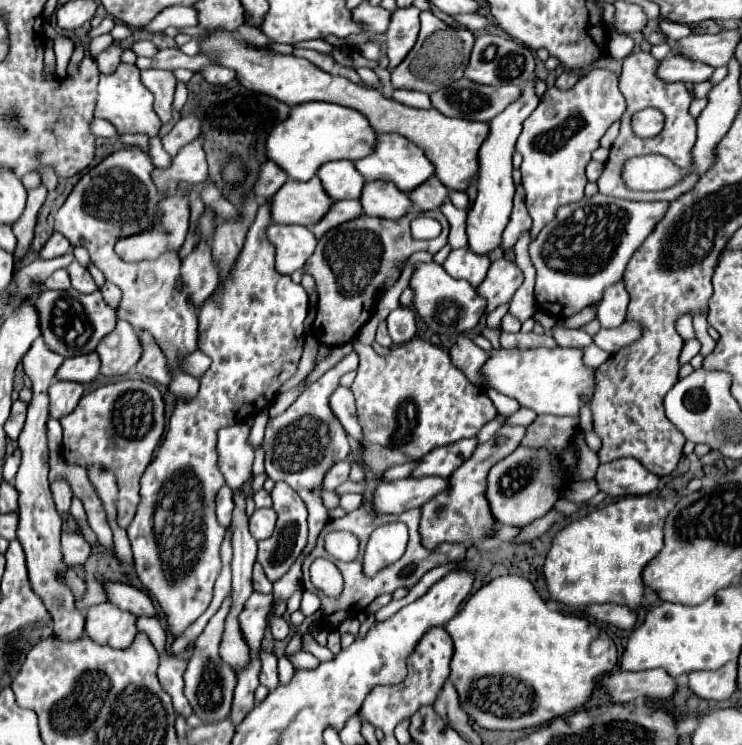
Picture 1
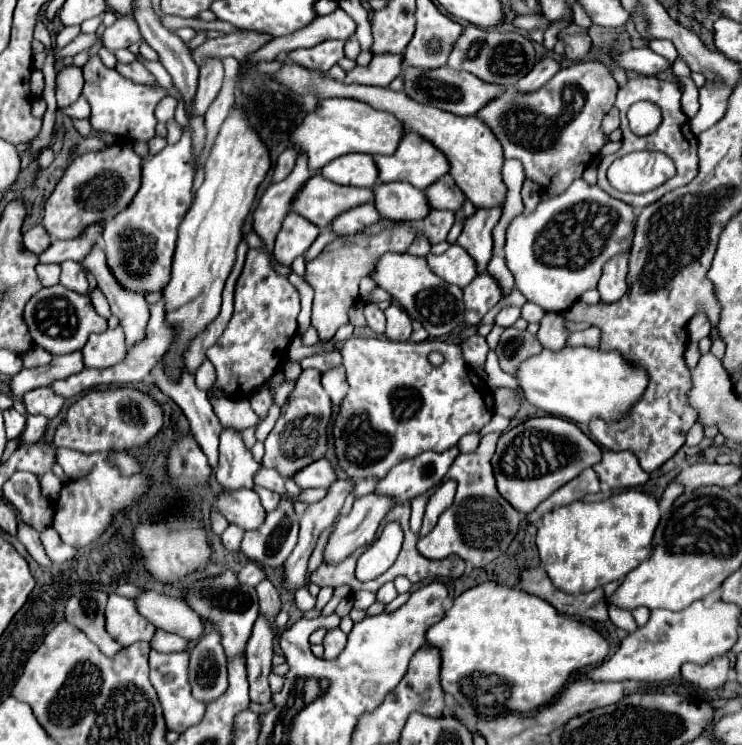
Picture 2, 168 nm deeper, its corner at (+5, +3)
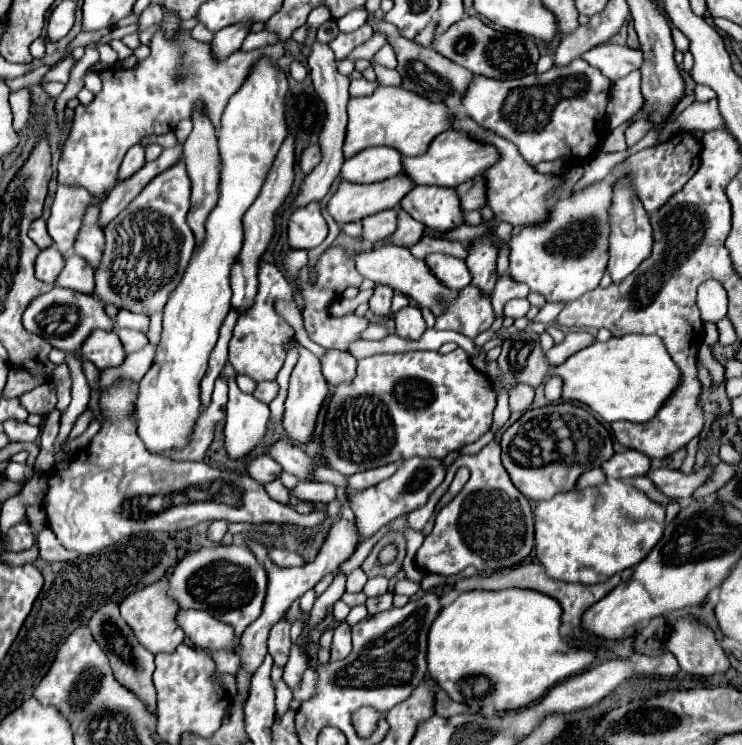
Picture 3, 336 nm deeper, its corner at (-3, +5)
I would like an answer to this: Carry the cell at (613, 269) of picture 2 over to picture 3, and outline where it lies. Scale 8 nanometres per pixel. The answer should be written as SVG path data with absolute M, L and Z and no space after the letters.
M622 179L620 183L614 183L614 201L610 209L610 261L608 261L608 273L612 277L612 283L624 281L632 271L638 269L638 265L650 255L652 251L652 227L650 217L646 209L642 207L640 199L634 195L634 191L628 185L628 179Z

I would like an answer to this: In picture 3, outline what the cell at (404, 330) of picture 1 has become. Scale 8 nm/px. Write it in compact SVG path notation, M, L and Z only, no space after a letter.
M408 305L398 313L394 313L394 321L396 321L396 335L404 339L418 339L426 329L420 309L416 309L414 305Z

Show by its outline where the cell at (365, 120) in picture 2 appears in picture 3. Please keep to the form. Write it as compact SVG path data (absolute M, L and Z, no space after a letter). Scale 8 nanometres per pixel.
M378 87L374 95L354 97L348 103L348 127L342 145L344 157L352 157L362 149L386 145L402 155L422 155L428 143L442 131L450 129L450 111L442 103L430 103L402 87Z

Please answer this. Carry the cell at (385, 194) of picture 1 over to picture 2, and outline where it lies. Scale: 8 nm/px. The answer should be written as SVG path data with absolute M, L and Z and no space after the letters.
M408 183L376 185L376 209L390 221L418 221L430 213L430 203L424 191Z

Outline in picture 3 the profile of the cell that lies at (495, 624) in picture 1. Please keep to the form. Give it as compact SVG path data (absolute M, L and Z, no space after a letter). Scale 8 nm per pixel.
M526 589L466 591L446 605L428 633L428 673L458 703L516 711L542 699L556 683L584 671L596 659L590 649L576 649L560 635L560 603L544 593Z

